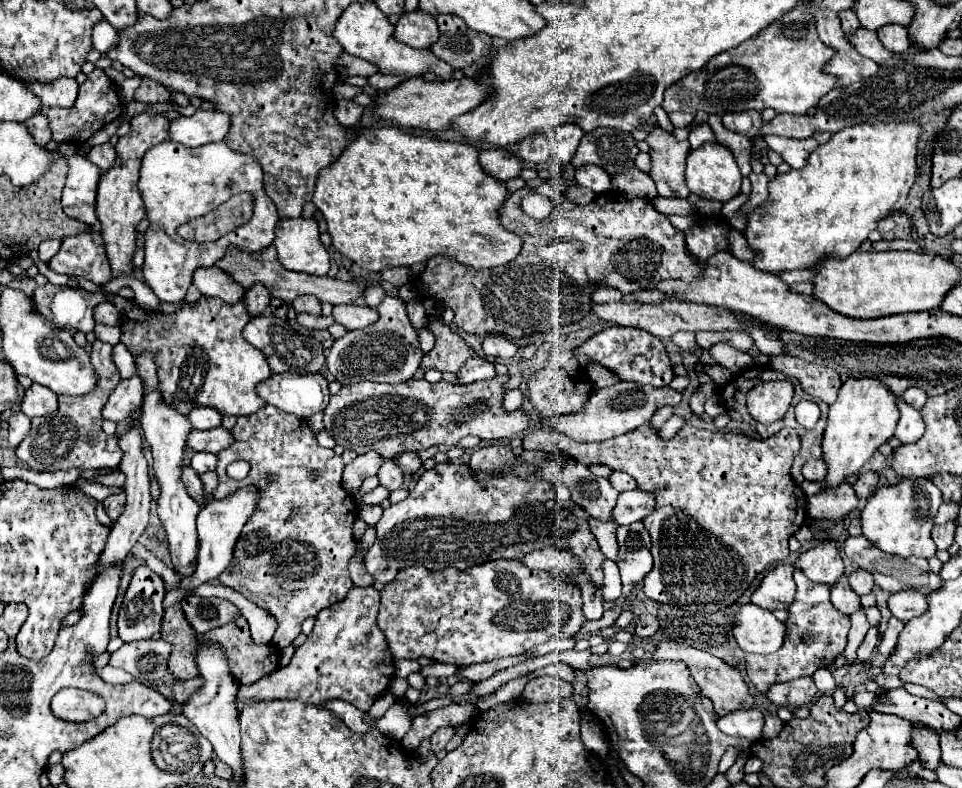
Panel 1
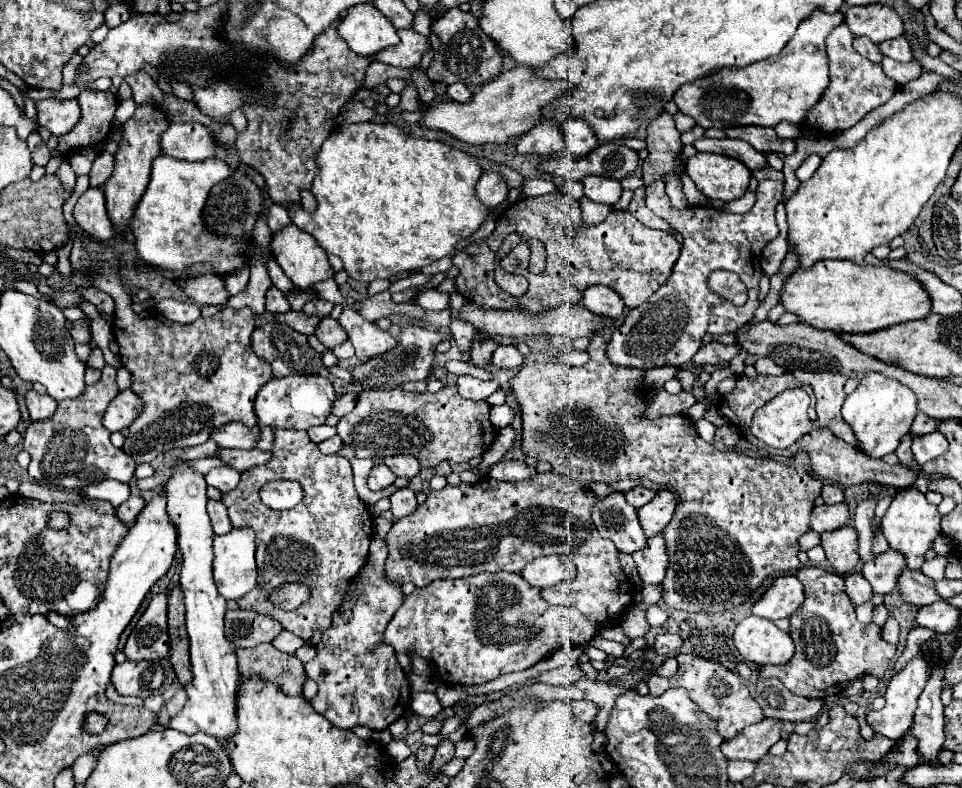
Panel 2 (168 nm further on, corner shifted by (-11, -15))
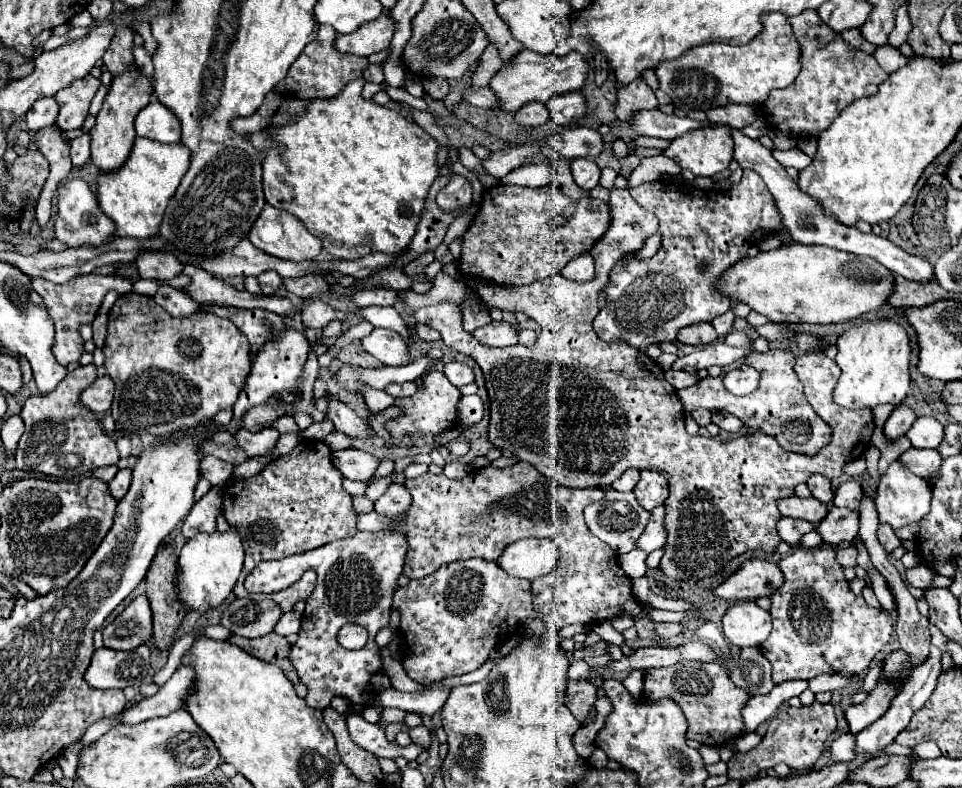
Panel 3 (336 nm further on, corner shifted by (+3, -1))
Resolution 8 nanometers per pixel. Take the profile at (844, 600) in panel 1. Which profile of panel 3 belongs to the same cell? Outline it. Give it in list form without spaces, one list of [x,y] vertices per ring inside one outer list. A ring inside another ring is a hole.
[[[850,545],[848,549],[838,549],[836,551],[836,561],[840,567],[856,567],[856,549]]]

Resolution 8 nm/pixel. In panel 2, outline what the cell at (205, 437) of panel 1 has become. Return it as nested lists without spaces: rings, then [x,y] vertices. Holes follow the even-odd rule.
[[[220,449],[218,457],[224,459],[226,465],[234,467],[236,471],[248,471],[256,465],[264,465],[272,459],[272,451],[260,451],[260,449]]]

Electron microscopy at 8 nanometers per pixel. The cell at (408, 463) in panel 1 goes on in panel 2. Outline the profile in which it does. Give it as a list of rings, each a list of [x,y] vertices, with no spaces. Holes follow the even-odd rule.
[[[404,453],[394,455],[394,457],[384,457],[384,459],[380,459],[380,463],[388,465],[398,477],[408,477],[408,479],[412,479],[412,477],[418,475],[418,471],[420,471],[418,459],[412,457],[412,455],[404,455]]]

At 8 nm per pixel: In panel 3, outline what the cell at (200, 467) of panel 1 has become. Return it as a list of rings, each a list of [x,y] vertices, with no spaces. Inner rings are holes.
[[[202,457],[200,461],[200,475],[206,477],[212,483],[212,487],[220,487],[224,481],[228,481],[232,475],[232,469],[234,467],[230,463],[218,457]]]

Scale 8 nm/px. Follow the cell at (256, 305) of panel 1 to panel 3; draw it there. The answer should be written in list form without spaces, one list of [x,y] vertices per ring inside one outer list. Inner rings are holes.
[[[266,271],[266,273],[258,275],[258,281],[260,281],[264,295],[272,295],[282,285],[282,277],[276,271]]]

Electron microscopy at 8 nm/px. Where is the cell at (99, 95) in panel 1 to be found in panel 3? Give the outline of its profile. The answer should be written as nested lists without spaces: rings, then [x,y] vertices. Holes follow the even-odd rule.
[[[86,75],[78,81],[72,81],[66,89],[56,93],[56,101],[60,105],[60,113],[56,119],[56,125],[60,123],[62,131],[80,129],[88,117],[90,101],[94,93],[100,87],[100,79],[94,79],[92,75]]]

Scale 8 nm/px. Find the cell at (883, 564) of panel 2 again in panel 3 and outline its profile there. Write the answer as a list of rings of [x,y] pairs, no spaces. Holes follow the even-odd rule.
[[[880,525],[878,527],[878,541],[882,541],[882,547],[886,549],[886,553],[892,553],[896,547],[902,545],[902,541],[896,537],[896,533],[890,525]]]

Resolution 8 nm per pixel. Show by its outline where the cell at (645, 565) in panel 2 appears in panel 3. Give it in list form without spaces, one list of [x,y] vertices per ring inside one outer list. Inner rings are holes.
[[[656,507],[650,513],[648,525],[646,525],[644,533],[640,535],[636,549],[652,553],[652,551],[664,547],[664,543],[666,543],[666,529],[662,527],[662,519],[664,519],[664,507]]]

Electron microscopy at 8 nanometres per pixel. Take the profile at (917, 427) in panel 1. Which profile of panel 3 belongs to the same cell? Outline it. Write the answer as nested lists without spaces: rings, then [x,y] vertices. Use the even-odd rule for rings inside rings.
[[[918,417],[916,423],[910,427],[910,431],[906,433],[906,437],[910,439],[912,447],[936,449],[942,443],[944,431],[934,417]]]

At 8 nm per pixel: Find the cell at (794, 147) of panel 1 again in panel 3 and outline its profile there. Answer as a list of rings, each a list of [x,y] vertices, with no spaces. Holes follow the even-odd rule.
[[[798,147],[794,149],[786,149],[786,151],[780,151],[780,149],[774,149],[772,151],[774,159],[782,165],[782,167],[794,167],[798,171],[802,171],[804,167],[808,167],[812,163],[812,159]]]

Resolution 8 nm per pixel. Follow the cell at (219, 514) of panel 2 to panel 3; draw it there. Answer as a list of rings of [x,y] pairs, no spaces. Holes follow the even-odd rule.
[[[212,487],[200,501],[194,503],[190,515],[184,519],[182,535],[190,539],[200,531],[206,533],[216,531],[216,517],[220,513],[220,505],[222,505],[222,491]]]

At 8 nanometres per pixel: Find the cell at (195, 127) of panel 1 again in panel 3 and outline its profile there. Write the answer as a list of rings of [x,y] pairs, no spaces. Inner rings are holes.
[[[152,101],[136,115],[138,137],[148,137],[158,143],[178,143],[180,125],[178,119],[160,103]]]

